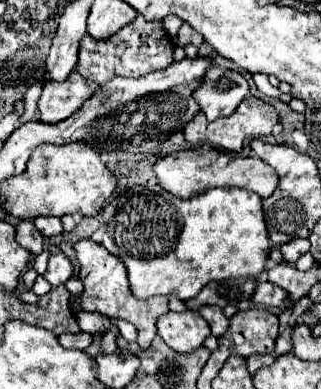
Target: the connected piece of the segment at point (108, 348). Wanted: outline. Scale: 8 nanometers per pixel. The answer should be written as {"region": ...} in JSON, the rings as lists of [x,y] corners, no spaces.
{"region":[[[112,324],[110,332],[102,332],[102,336],[100,336],[100,352],[102,354],[114,354],[118,350],[118,344],[116,344],[118,338],[120,338],[120,332],[118,332],[116,324]]]}

